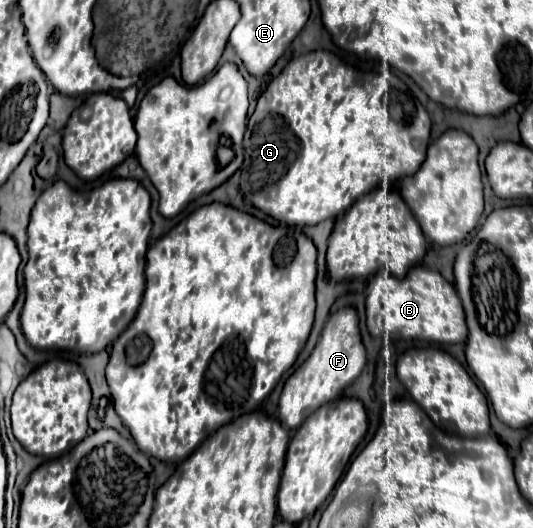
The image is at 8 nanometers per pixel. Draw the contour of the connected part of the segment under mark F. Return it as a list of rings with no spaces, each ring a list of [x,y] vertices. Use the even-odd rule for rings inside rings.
[[[352,308],[338,310],[334,316],[328,318],[312,356],[284,384],[278,402],[280,422],[290,430],[296,430],[316,408],[336,400],[342,394],[342,390],[360,376],[364,364],[366,364],[366,350],[360,338],[356,312]]]

